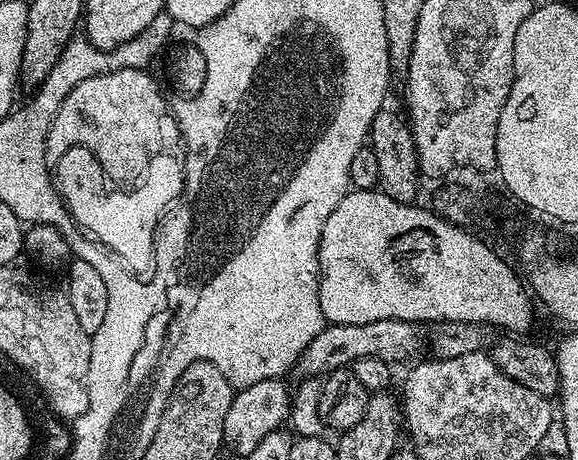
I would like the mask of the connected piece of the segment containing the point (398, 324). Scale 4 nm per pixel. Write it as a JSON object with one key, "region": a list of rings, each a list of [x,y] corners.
{"region":[[[380,319],[376,323],[359,325],[327,324],[320,331],[320,335],[316,335],[316,339],[312,339],[312,343],[308,343],[308,347],[304,347],[304,351],[298,356],[297,376],[302,379],[318,379],[332,369],[350,367],[354,361],[365,357],[378,357],[387,363],[410,360],[413,362],[421,358],[424,353],[424,333],[418,329],[421,328],[413,321],[396,319]]]}

